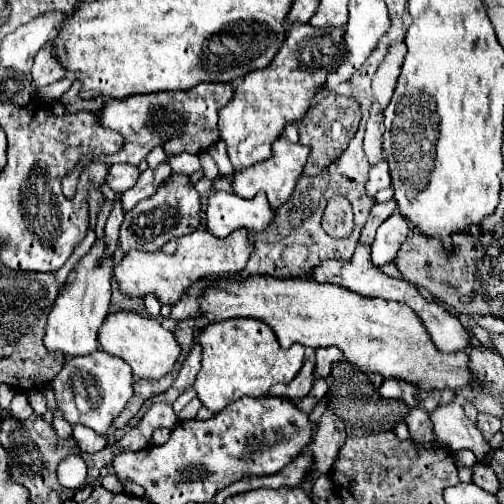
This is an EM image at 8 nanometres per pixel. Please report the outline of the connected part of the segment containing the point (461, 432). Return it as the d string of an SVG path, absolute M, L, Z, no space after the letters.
M453 401L453 405L441 405L441 409L437 409L437 413L429 413L429 417L439 445L445 445L445 449L449 449L451 453L459 449L473 449L477 461L491 461L493 449L483 439L475 423L467 419L463 407L457 401Z

